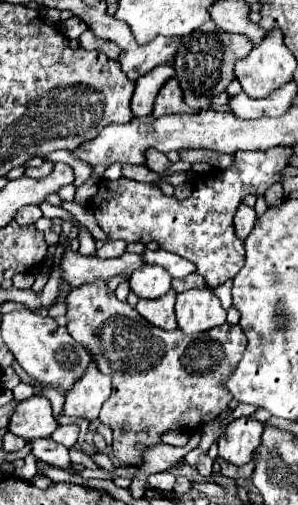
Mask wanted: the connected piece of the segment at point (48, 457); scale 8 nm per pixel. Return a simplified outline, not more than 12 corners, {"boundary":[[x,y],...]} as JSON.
{"boundary":[[51,438],[31,440],[31,452],[71,472],[69,450]]}

